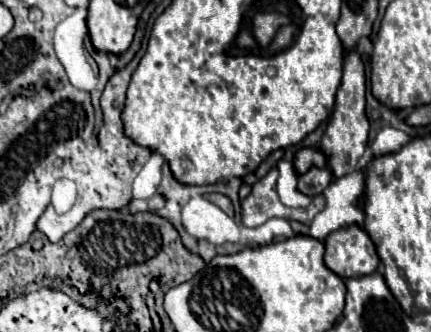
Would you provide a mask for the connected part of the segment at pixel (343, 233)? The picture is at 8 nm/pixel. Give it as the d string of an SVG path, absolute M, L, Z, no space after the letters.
M358 225L342 227L330 233L324 245L326 267L332 269L342 279L370 275L380 265L376 243L372 243L370 235Z

